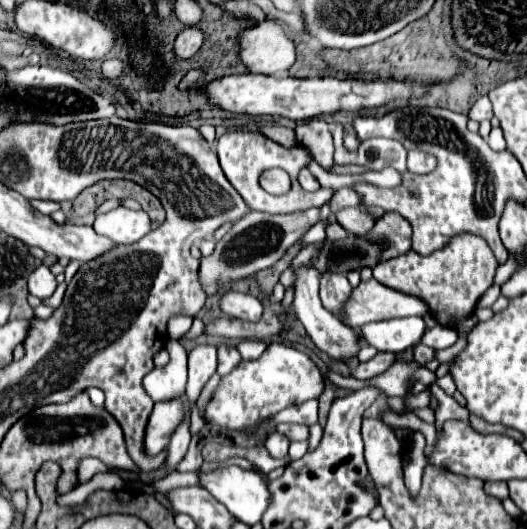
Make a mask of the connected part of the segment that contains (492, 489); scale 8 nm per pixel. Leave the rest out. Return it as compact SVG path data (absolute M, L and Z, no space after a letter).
M485 482L485 492L489 494L489 496L493 496L493 498L499 498L499 500L503 500L503 498L507 498L509 496L509 490L507 490L507 482Z

